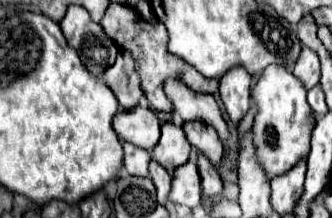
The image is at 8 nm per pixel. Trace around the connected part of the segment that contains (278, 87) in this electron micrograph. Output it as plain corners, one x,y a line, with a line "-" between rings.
269,66
251,90
251,96
257,106
251,130
255,156
259,158
259,164
271,180
291,170
301,158
309,154
311,132
315,128
313,110
307,102
307,90
303,88
303,82
299,82
299,78
295,78
285,66

